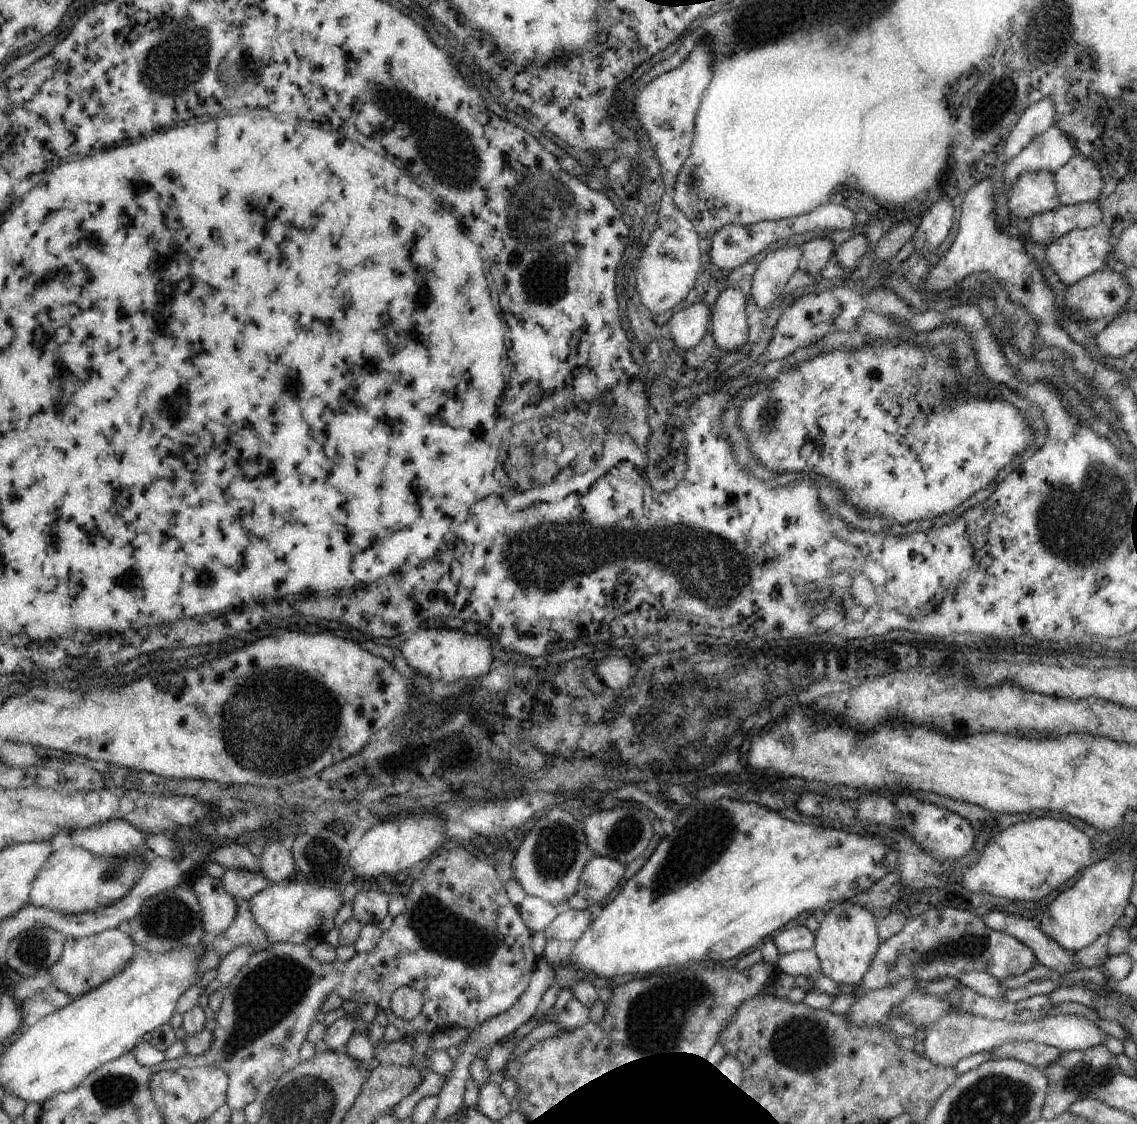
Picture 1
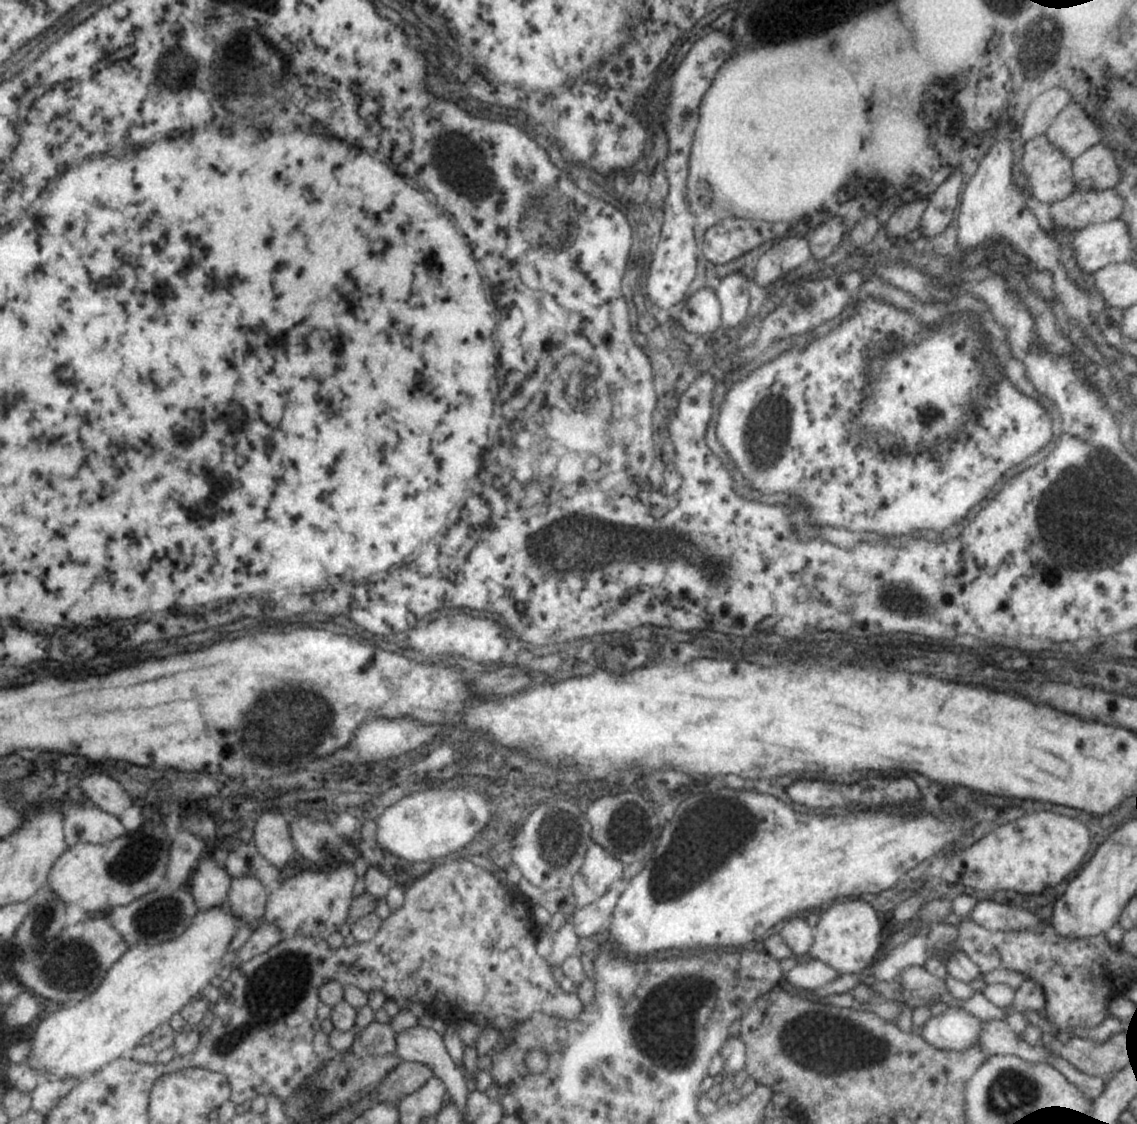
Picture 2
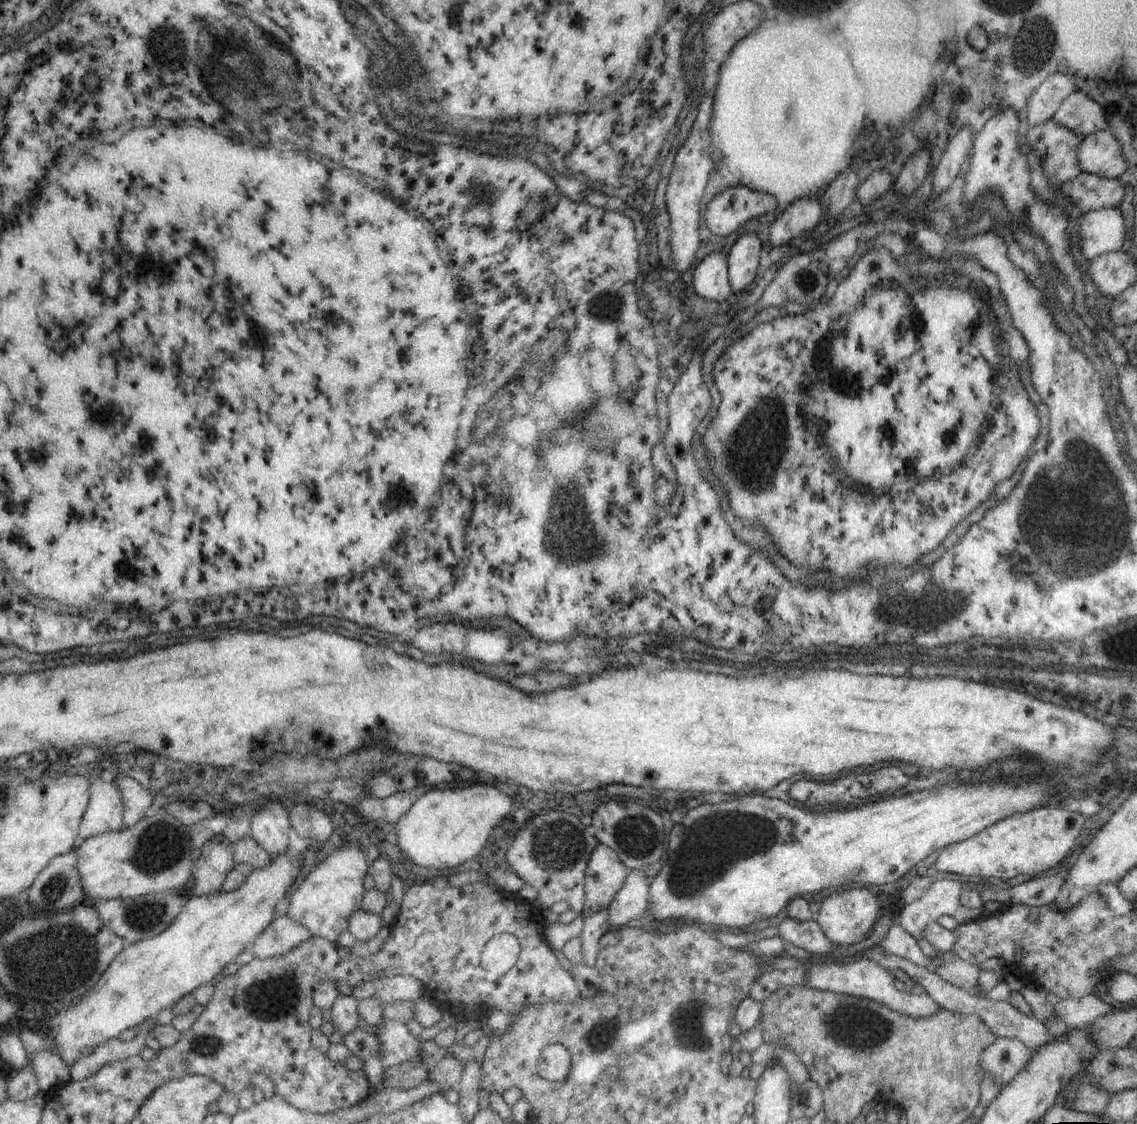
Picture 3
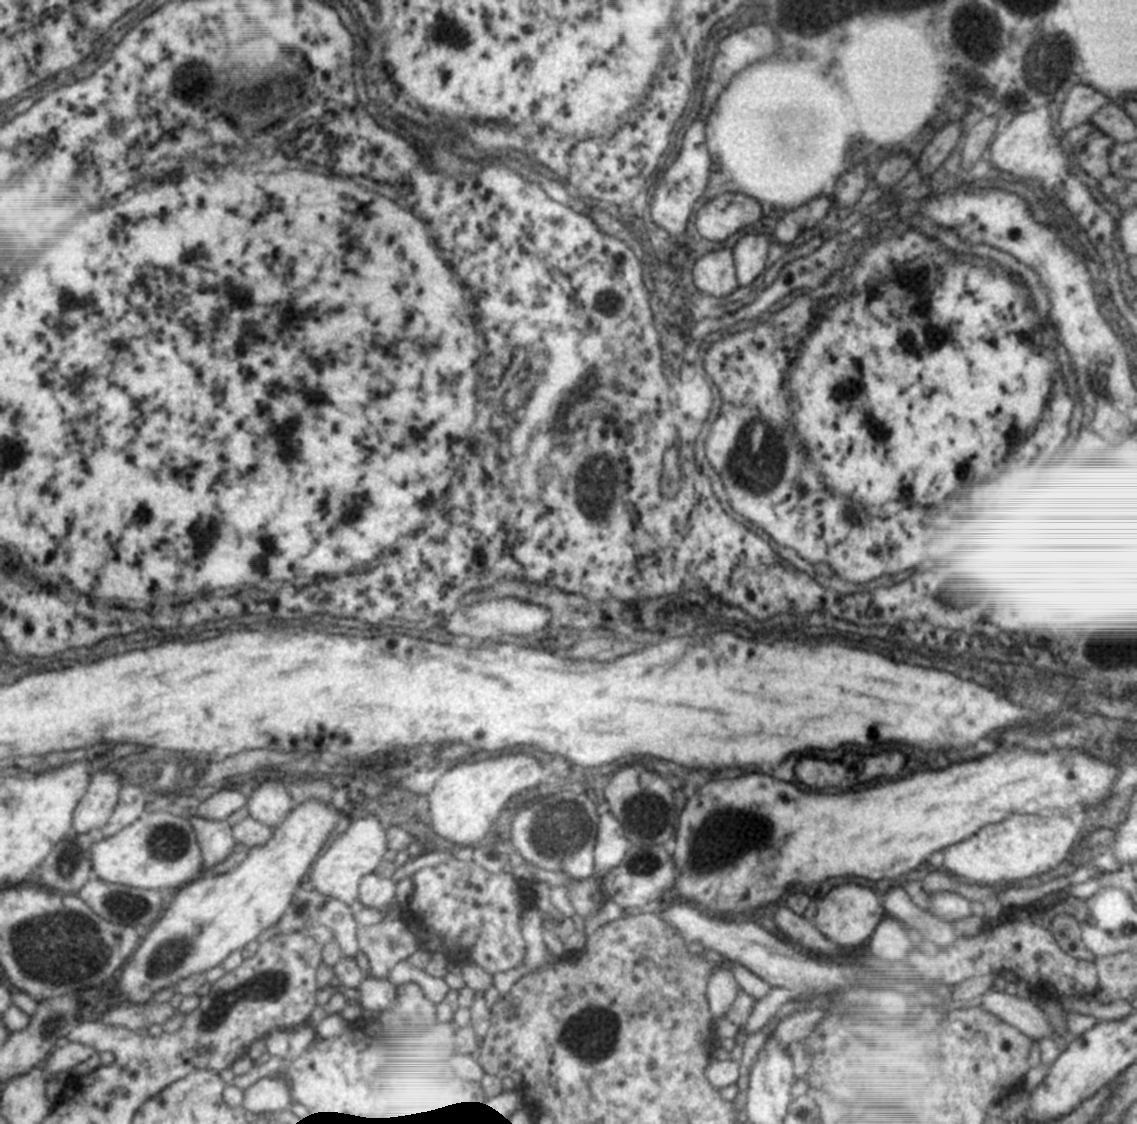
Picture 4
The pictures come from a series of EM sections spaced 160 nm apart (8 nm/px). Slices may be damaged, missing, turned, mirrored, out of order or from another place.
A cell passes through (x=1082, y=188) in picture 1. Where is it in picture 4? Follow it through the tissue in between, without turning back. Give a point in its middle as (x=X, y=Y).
(x=1132, y=161)

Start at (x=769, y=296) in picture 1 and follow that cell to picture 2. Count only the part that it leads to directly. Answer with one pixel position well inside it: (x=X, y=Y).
(x=786, y=255)

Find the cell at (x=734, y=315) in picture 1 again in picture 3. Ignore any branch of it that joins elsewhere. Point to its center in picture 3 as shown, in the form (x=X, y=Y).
(x=743, y=258)

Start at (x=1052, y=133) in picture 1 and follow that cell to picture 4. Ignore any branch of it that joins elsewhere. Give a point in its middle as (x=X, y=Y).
(x=1111, y=120)

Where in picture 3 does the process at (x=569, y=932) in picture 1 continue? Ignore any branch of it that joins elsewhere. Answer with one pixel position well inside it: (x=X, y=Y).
(x=630, y=903)

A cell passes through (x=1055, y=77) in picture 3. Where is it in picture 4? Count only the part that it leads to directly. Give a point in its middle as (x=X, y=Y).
(x=1081, y=102)

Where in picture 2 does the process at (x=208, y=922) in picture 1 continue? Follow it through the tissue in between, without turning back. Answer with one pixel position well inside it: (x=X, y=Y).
(x=211, y=883)

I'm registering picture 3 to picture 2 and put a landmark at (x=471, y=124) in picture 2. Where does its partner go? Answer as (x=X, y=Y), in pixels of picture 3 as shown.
(x=474, y=147)

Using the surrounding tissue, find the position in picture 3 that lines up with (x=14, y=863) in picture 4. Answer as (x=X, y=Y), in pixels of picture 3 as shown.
(x=19, y=863)

